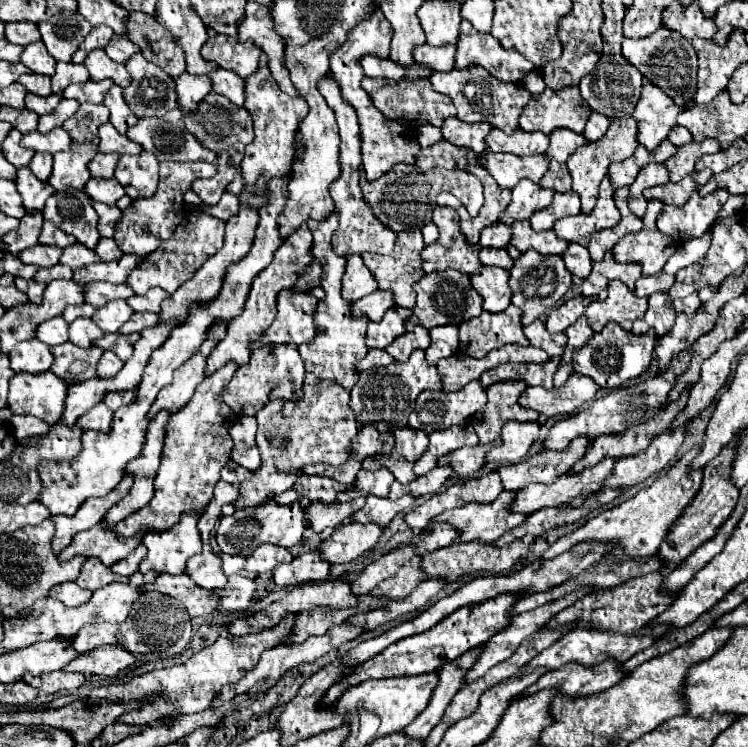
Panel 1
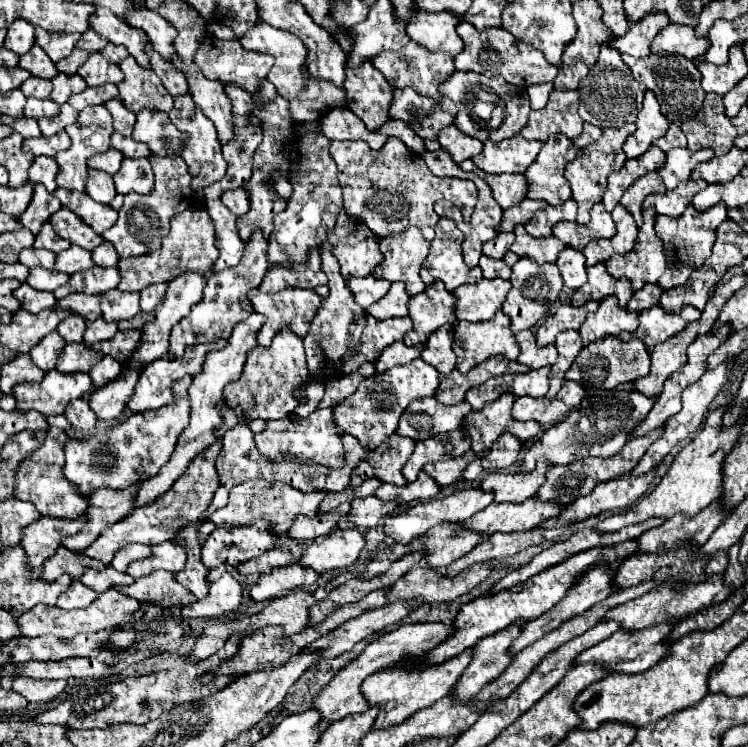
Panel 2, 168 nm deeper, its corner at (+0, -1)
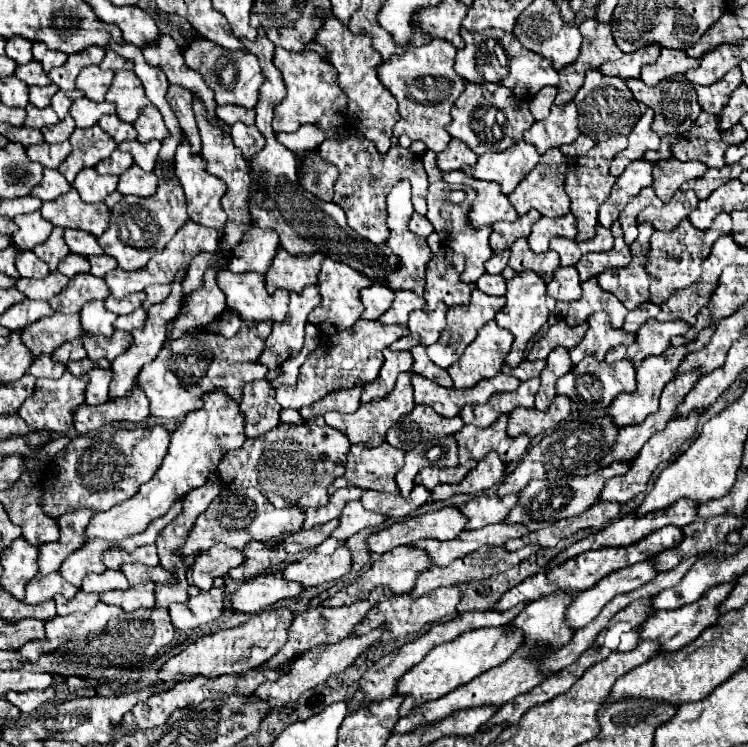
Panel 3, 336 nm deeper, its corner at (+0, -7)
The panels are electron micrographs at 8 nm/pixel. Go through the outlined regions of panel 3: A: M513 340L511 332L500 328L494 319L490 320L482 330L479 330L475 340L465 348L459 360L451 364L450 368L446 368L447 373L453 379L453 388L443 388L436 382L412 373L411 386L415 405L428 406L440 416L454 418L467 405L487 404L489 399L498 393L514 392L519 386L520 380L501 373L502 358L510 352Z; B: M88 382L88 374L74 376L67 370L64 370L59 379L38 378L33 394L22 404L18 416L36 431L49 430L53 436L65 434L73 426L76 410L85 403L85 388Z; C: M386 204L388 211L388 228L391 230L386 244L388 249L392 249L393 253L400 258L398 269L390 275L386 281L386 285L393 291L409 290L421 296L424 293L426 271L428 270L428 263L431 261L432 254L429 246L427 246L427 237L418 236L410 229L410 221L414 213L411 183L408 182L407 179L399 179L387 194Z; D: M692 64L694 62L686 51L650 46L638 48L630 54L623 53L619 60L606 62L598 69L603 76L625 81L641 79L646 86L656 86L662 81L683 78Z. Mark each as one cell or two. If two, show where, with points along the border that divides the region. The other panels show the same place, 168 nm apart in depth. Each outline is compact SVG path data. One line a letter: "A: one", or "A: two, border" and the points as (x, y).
A: two, border (500, 373), (483, 379), (472, 387), (453, 387)
B: one
C: one
D: two, border (662, 48), (656, 60), (647, 64), (640, 71), (640, 78)

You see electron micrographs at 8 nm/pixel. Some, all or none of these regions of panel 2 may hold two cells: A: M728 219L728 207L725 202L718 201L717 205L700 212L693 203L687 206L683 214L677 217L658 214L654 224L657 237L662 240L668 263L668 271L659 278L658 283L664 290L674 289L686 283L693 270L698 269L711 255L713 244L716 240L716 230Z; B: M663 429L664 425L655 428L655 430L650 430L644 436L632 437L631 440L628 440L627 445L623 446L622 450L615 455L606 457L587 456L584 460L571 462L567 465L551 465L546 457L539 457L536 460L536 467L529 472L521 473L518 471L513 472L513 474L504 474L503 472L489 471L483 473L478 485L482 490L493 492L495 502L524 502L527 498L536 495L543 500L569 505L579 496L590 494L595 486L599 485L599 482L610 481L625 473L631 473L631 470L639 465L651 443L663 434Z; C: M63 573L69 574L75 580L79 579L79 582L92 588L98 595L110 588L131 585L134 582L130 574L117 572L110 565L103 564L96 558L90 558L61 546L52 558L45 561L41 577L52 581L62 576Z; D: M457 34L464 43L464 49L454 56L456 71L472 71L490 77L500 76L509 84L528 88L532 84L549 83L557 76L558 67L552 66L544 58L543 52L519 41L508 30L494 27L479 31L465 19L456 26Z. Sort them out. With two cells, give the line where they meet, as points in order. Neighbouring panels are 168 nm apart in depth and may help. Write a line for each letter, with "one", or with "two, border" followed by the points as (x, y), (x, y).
A: one
B: two, border (552, 465), (546, 472), (545, 480), (538, 488), (536, 494)
C: two, border (106, 566), (102, 569), (87, 567), (79, 575), (79, 578)
D: one

